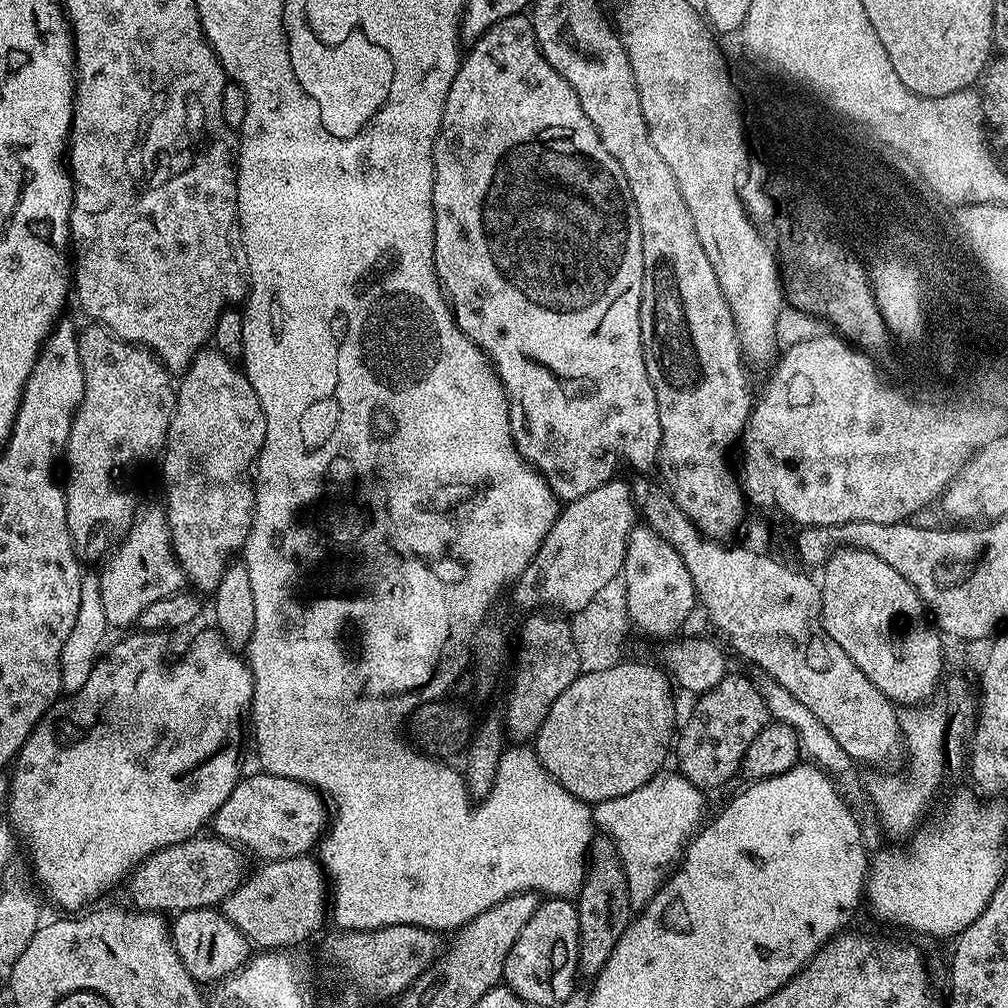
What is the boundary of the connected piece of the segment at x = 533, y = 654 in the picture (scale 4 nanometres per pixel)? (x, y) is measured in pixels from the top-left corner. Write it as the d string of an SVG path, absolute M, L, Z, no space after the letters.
M532 614L528 621L520 628L520 653L515 653L514 664L516 660L516 677L512 680L512 689L508 692L508 702L503 705L505 710L505 722L507 724L507 735L514 738L517 736L517 741L528 742L535 737L536 732L542 726L542 722L546 722L546 714L550 710L550 706L554 706L554 702L558 702L558 694L562 694L562 690L566 690L566 686L570 686L575 682L580 675L580 655L578 654L578 646L574 642L574 634L572 633L571 623L563 615L560 614Z

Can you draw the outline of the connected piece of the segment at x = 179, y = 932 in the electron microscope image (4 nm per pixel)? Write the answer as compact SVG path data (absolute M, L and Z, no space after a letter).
M195 908L189 912L179 913L171 921L170 935L178 958L182 960L182 966L186 966L186 970L197 982L223 982L233 972L243 968L250 959L247 938L224 917L223 911L216 908Z

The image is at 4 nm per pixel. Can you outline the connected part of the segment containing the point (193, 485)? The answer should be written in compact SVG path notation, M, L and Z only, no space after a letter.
M212 346L205 347L197 352L195 358L190 362L190 366L179 377L178 387L176 388L176 405L174 414L170 418L168 427L168 441L164 443L162 461L164 460L164 500L168 513L168 529L172 539L172 549L182 566L187 583L191 585L197 593L215 593L218 582L222 574L228 569L229 564L233 563L234 556L232 551L243 549L246 538L252 529L252 519L256 513L256 490L254 487L254 465L256 457L260 454L260 447L266 438L266 418L262 406L258 402L258 394L254 386L249 382L247 376L231 359L228 359Z

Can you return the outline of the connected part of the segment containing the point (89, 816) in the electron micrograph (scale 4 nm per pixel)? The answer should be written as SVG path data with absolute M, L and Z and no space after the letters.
M215 630L204 632L184 652L181 660L168 660L169 637L162 632L133 631L125 640L116 644L112 653L101 655L94 670L90 670L90 678L86 678L86 686L82 690L71 693L68 701L57 703L49 708L36 728L26 738L20 747L20 754L14 761L10 772L10 787L8 789L8 807L6 809L7 823L12 831L22 841L28 843L28 856L34 880L42 889L45 901L65 908L65 913L72 914L84 910L91 900L99 898L103 892L111 890L115 884L123 885L135 872L137 866L150 854L159 848L169 848L181 844L183 840L193 839L200 827L207 825L215 816L216 811L230 798L234 786L242 779L240 772L240 743L246 732L246 717L252 707L254 694L254 677L243 655L235 656L223 636Z

